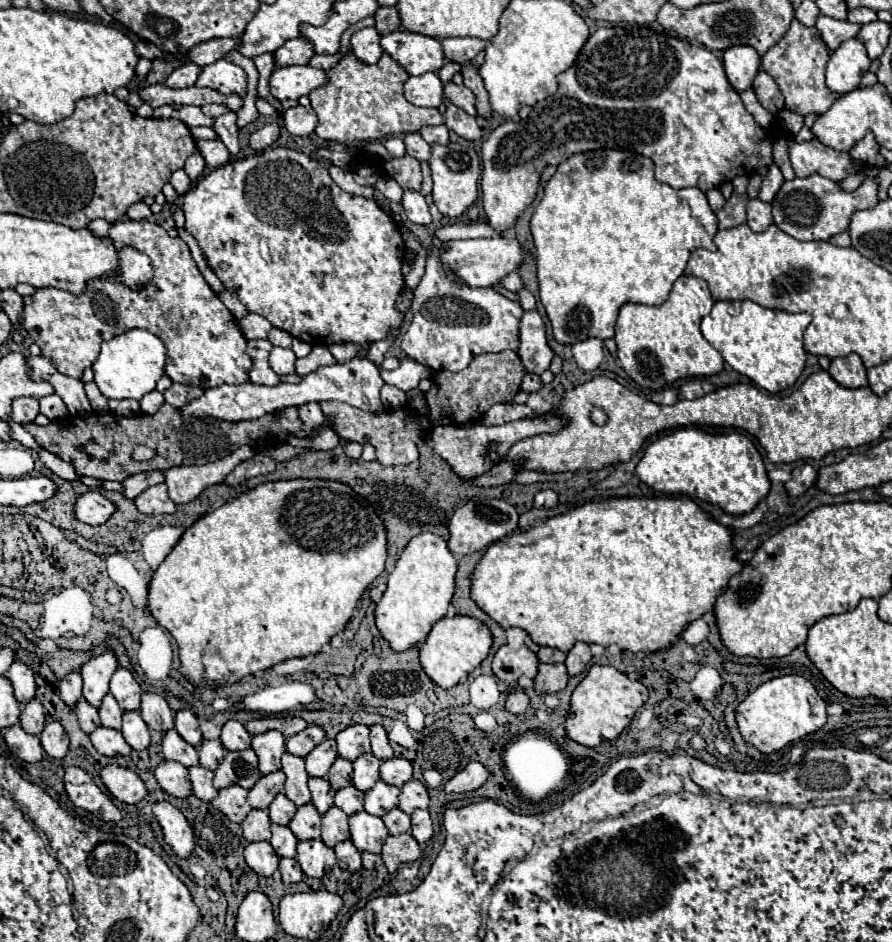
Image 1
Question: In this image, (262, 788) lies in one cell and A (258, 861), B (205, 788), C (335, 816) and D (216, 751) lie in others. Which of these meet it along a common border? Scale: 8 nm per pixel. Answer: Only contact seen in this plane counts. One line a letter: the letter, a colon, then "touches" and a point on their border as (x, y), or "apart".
A: apart
B: apart
C: apart
D: apart

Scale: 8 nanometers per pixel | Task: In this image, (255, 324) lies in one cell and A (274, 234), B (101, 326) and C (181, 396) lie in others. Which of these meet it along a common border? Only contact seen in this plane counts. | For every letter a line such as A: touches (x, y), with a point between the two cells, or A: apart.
A: touches (263, 317)
B: touches (241, 331)
C: apart

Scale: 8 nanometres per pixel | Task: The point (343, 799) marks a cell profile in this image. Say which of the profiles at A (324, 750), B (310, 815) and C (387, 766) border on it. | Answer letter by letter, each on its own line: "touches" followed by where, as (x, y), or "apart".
A: apart
B: apart
C: apart

